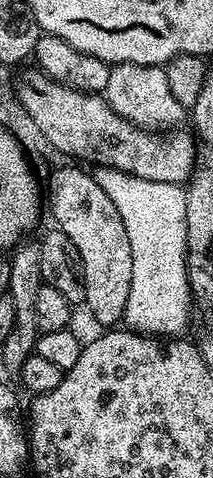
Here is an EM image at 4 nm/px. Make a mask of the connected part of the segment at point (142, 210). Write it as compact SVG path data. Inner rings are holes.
M96 165L91 173L121 215L132 251L132 281L124 323L132 331L157 338L182 335L193 310L187 274L186 189L175 183L137 178L112 167Z

